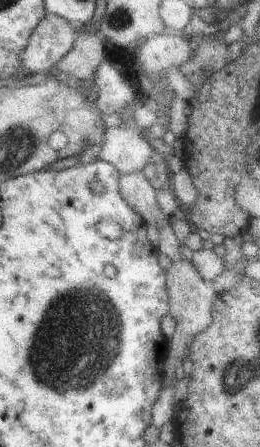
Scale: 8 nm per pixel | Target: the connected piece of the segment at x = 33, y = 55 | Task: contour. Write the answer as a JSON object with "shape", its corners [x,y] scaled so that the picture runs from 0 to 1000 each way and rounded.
{"shape":[[[169,36],[115,81],[77,141],[104,166],[185,161],[277,110],[288,87],[281,58],[262,47],[235,38],[188,45]]]}

